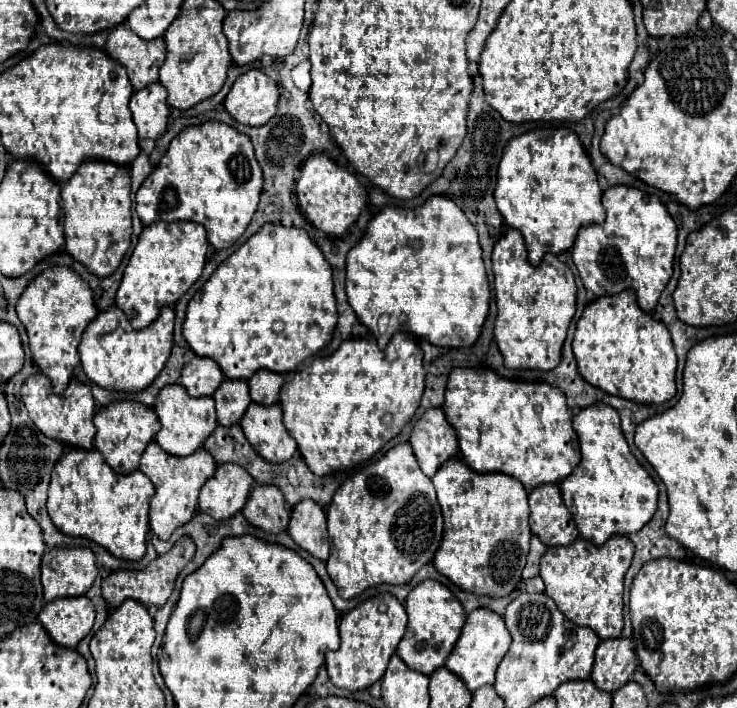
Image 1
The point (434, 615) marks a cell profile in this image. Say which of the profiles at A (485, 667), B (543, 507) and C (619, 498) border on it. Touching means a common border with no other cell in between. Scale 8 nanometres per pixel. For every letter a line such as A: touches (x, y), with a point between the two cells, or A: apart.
A: touches (457, 640)
B: apart
C: apart

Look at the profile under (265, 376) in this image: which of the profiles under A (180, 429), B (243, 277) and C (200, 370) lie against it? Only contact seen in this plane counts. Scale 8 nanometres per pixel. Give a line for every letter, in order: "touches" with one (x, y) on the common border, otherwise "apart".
A: apart
B: touches (268, 370)
C: apart

